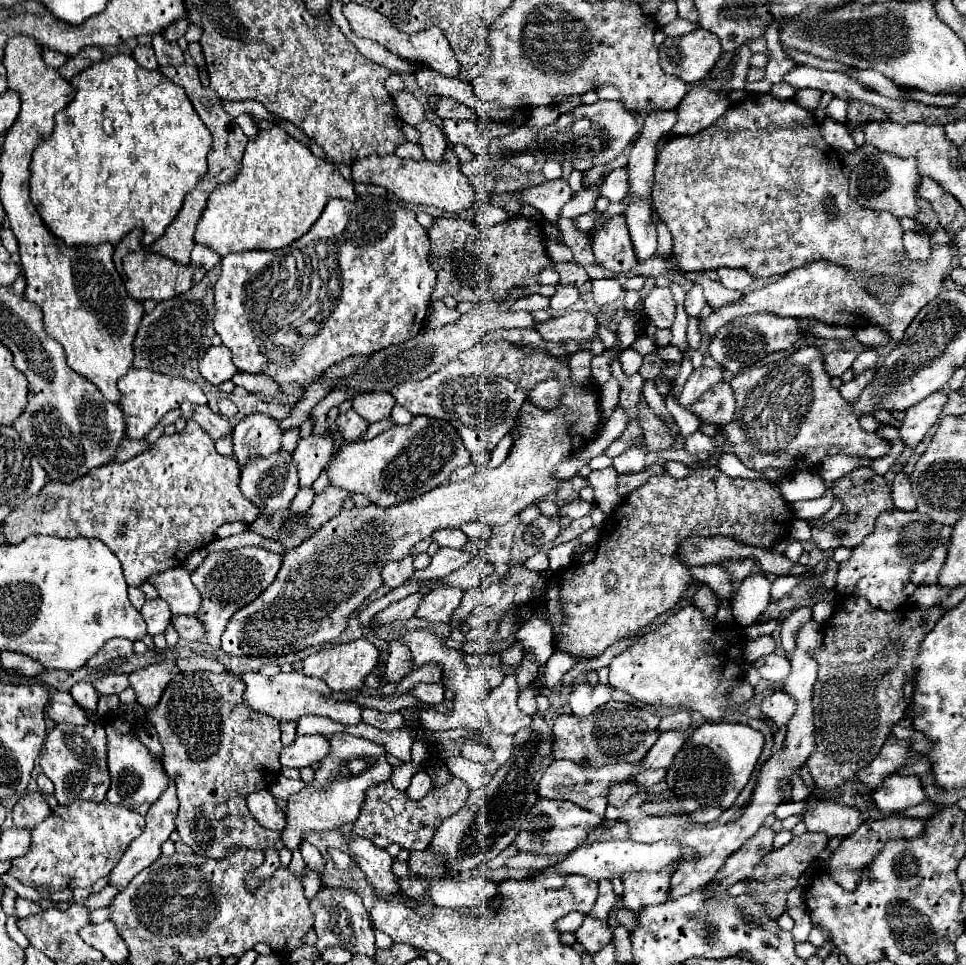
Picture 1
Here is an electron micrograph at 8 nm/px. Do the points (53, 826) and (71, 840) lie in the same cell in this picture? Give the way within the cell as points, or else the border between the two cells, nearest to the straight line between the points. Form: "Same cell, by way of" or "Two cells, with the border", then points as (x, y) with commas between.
Same cell, by way of (62, 834)

